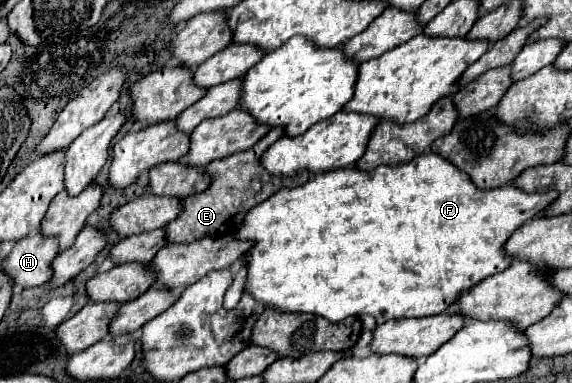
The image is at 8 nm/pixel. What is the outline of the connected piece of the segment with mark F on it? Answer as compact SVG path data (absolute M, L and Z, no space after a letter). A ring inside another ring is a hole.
M424 153L418 159L412 159L412 163L404 163L402 167L394 167L394 169L378 167L378 171L364 173L354 167L346 167L346 169L320 173L300 187L282 189L282 191L274 193L270 199L252 207L252 211L248 211L246 217L242 219L240 227L234 233L234 239L252 243L252 247L244 253L244 263L246 263L246 271L248 271L244 293L248 293L256 303L262 303L264 307L270 307L270 309L276 309L282 313L314 313L332 323L342 321L350 315L364 315L364 313L372 315L378 325L388 319L414 317L414 313L438 315L456 301L458 293L470 289L478 281L482 281L498 271L504 271L510 265L510 259L504 257L502 245L506 243L506 239L512 235L514 229L518 229L524 221L536 217L554 197L556 197L556 191L524 193L514 185L504 185L504 187L486 189L486 191L476 189L474 183L470 183L470 177L466 173L458 171L452 163L446 163L446 159L442 159L440 155L434 155L434 153Z

